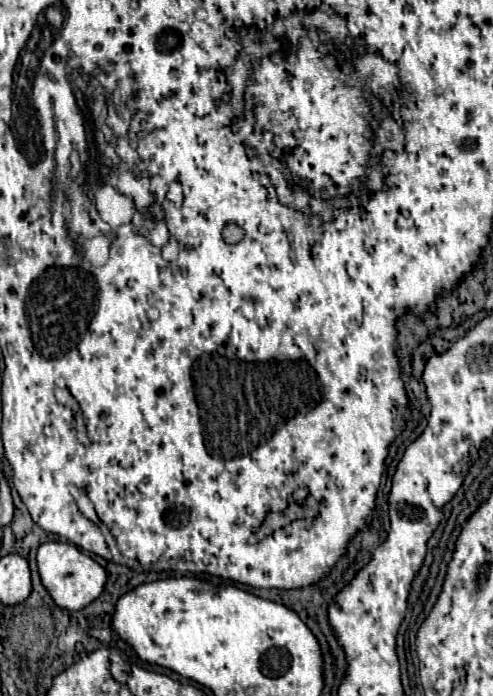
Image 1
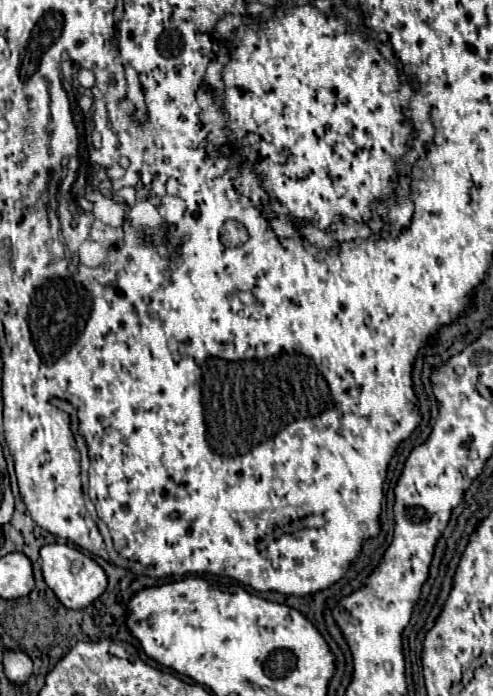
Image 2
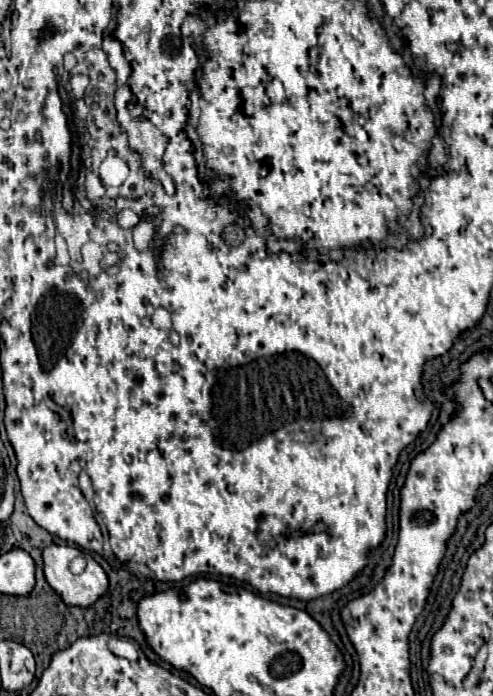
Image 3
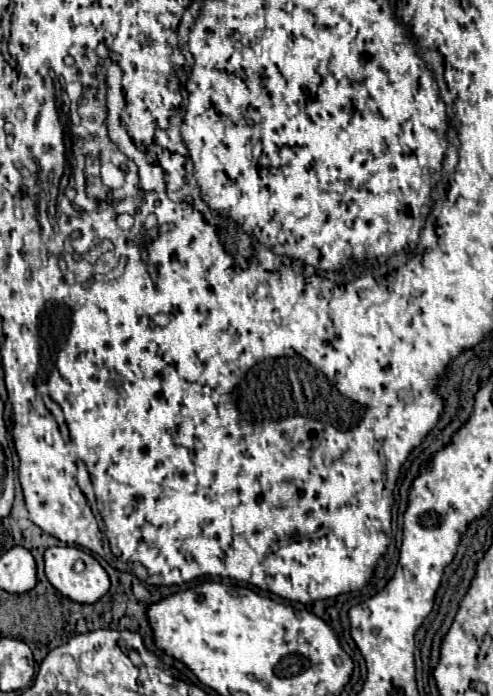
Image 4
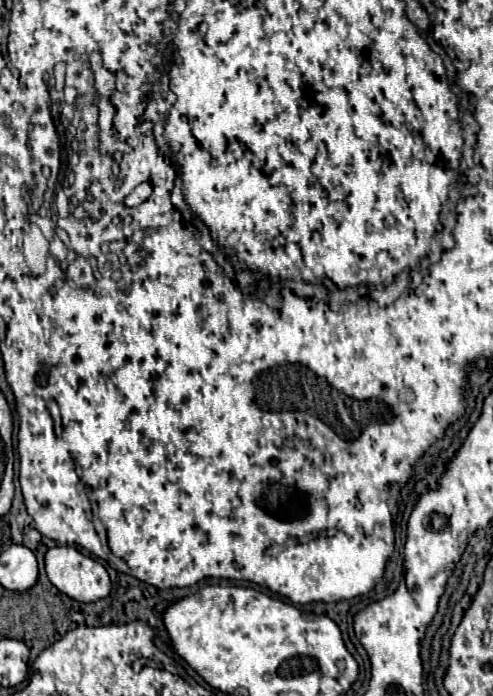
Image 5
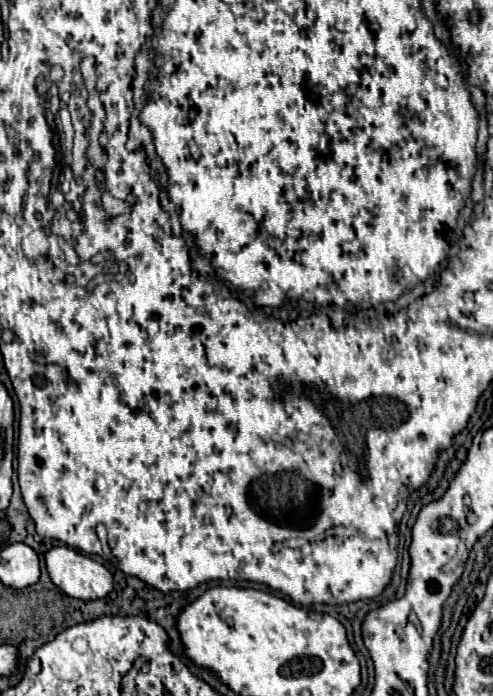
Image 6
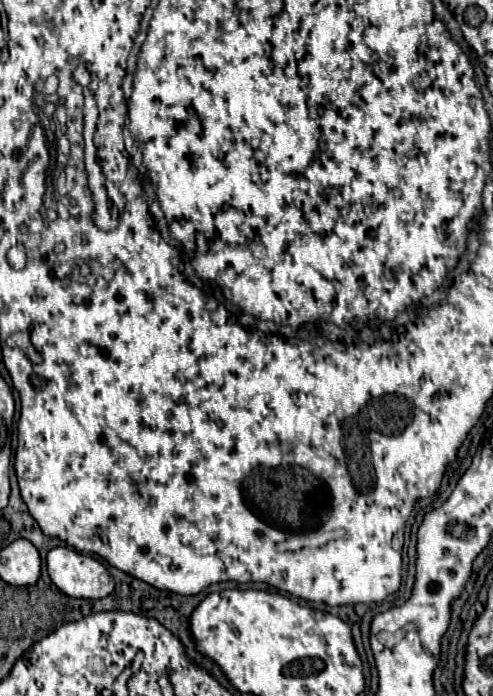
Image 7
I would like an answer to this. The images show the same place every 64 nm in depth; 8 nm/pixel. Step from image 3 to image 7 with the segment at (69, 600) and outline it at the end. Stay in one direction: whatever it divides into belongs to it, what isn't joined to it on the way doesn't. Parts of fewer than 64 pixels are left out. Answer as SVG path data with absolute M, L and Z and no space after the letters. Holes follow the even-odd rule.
M54 548L46 556L52 582L72 598L104 598L114 590L114 578L92 556L72 548Z

